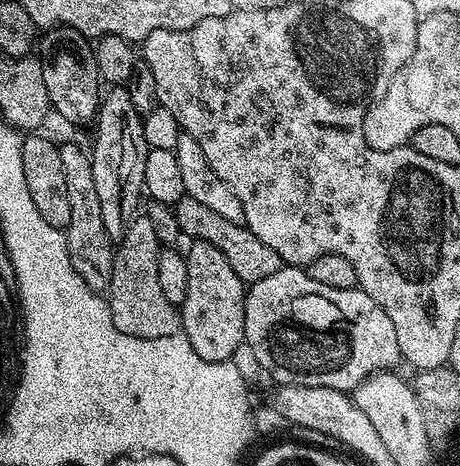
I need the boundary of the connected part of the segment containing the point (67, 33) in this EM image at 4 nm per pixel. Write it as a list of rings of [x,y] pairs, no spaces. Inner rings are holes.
[[[58,26],[46,34],[49,35],[40,39],[39,50],[41,46],[43,84],[47,84],[52,113],[69,122],[92,123],[103,101],[103,82],[98,77],[96,56],[90,39],[69,26]]]

